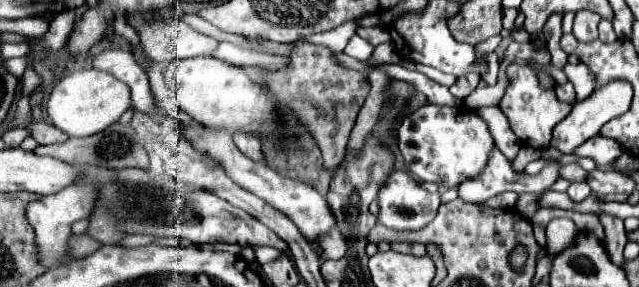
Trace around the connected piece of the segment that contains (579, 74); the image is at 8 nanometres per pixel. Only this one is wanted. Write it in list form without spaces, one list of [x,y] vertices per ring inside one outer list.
[[[581,61],[577,65],[567,63],[563,71],[565,71],[565,75],[569,77],[569,81],[577,89],[577,101],[587,99],[587,95],[595,89],[595,75],[587,69],[587,65],[583,65]]]

